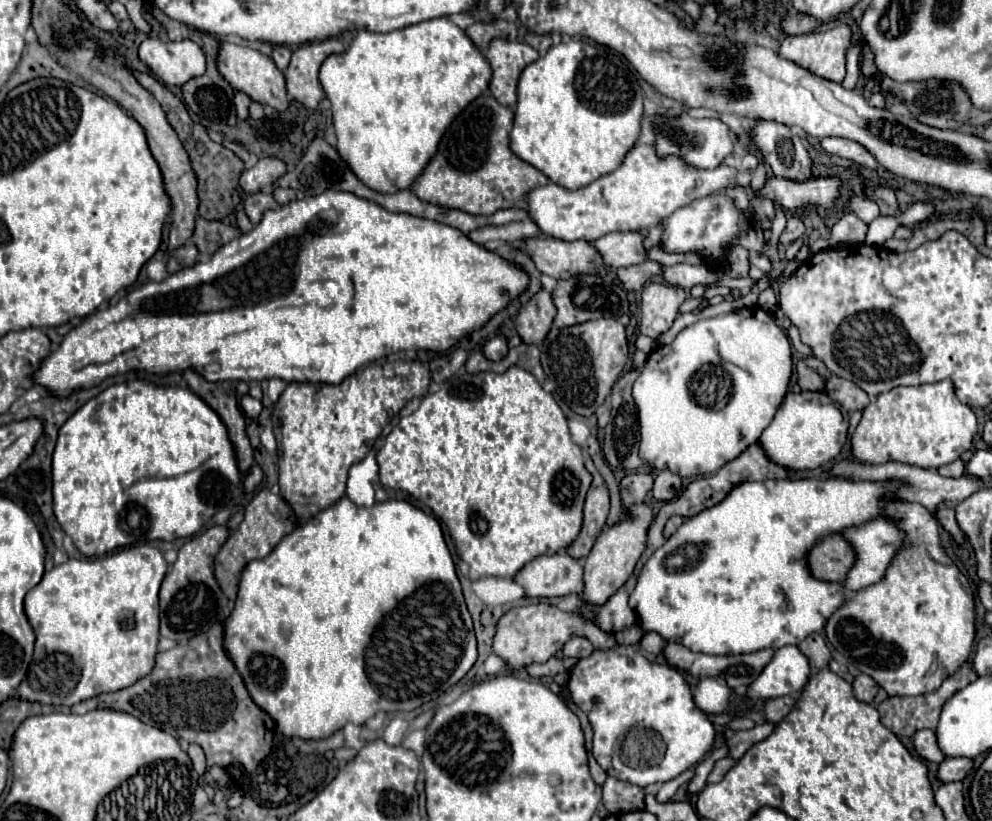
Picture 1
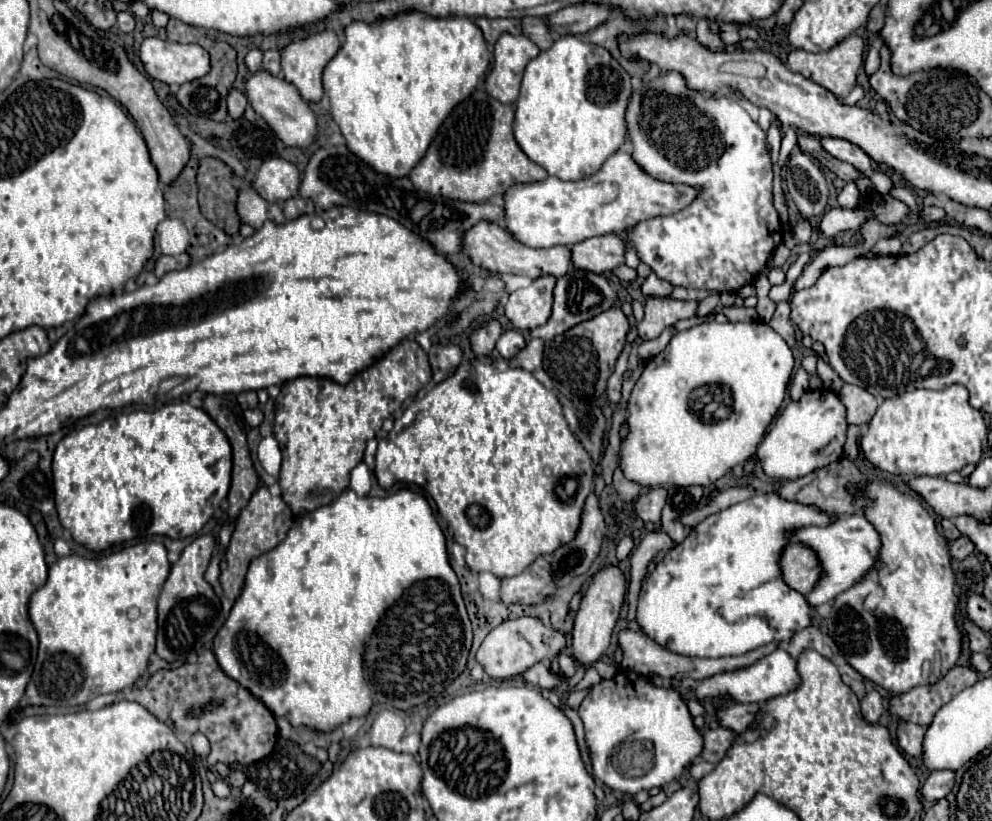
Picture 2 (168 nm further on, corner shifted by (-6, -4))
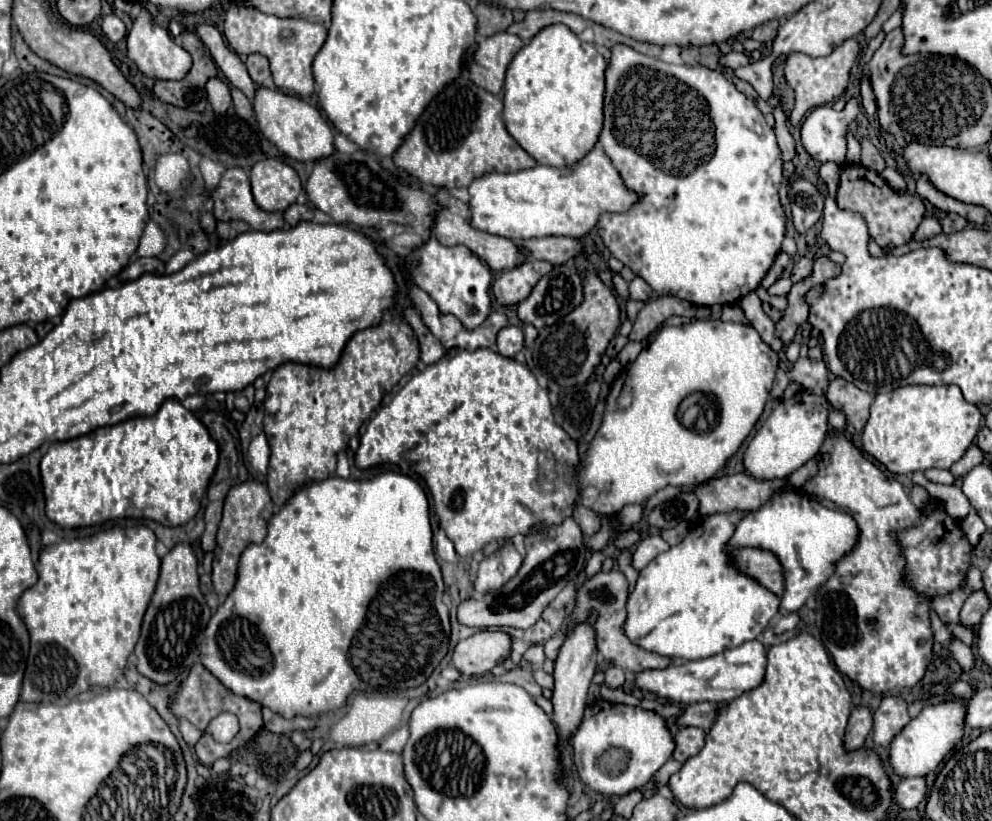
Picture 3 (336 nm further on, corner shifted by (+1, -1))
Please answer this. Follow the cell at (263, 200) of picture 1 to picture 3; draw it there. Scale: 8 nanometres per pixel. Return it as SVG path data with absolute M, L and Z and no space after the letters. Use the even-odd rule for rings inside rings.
M231 167L221 175L221 183L211 191L211 199L217 221L241 219L255 231L275 231L285 225L283 213L267 213L255 205L249 177L241 167Z

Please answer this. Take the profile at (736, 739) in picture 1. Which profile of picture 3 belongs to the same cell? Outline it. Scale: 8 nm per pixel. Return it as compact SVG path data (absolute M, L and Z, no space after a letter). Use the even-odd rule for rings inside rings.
M683 727L677 731L677 735L673 739L675 739L673 757L683 763L685 759L689 759L691 755L697 755L701 751L705 731L697 729L697 727Z

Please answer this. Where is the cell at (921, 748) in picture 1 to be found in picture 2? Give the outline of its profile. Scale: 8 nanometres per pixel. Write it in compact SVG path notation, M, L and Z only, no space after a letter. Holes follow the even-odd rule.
M900 722L898 724L898 744L906 754L918 758L922 754L924 728L912 722Z

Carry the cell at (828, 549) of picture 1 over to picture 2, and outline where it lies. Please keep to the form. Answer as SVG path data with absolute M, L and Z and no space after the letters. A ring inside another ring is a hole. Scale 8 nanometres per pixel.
M792 540L782 554L782 574L790 588L802 594L810 594L820 582L822 564L812 548Z

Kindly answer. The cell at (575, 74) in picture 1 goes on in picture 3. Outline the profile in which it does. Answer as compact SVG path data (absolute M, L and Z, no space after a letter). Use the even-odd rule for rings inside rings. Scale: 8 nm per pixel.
M547 25L543 27L531 41L529 45L525 45L509 63L507 73L505 73L505 85L503 85L503 103L505 103L505 111L503 111L503 121L507 131L511 133L511 137L537 161L543 165L551 165L551 167L567 167L567 163L575 163L575 159L579 159L579 155L585 155L587 151L591 151L591 147L595 147L599 131L603 127L603 91L605 91L605 69L607 63L603 59L603 55L599 55L595 51L595 47L591 43L581 41L569 27L563 25Z

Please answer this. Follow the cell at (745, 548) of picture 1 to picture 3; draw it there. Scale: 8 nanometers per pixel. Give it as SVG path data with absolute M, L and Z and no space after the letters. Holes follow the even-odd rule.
M733 511L727 515L709 515L691 527L687 537L671 547L667 553L657 555L639 575L635 589L627 599L627 619L623 625L625 635L637 643L645 651L653 651L671 659L705 659L725 649L739 647L745 641L757 639L771 619L777 615L779 597L771 595L771 591L763 591L759 583L751 583L751 579L743 579L743 575L735 575L731 567L727 567L727 551L725 543L731 539L743 511Z

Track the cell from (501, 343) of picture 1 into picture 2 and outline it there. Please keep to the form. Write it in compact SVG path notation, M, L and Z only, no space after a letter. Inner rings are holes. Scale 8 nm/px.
M508 330L508 332L504 332L502 338L498 338L498 342L496 342L498 354L500 354L502 358L506 358L506 360L514 358L524 346L526 346L524 336L522 336L518 330Z

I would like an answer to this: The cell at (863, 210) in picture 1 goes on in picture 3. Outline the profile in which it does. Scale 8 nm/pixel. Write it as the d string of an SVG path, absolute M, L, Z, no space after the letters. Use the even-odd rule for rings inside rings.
M823 163L821 169L819 169L819 175L821 175L823 183L827 185L827 191L829 191L831 197L835 197L835 193L837 193L839 171L841 171L841 165L839 163Z

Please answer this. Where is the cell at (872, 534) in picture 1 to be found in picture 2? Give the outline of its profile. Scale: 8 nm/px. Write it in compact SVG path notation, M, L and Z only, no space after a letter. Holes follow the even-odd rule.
M864 514L836 518L826 528L818 528L818 526L800 528L794 532L794 538L808 544L818 554L822 568L826 570L826 574L822 576L822 582L818 582L818 586L806 596L810 606L820 606L820 604L832 602L838 594L842 594L844 590L848 590L850 586L860 582L874 568L876 558L880 554L880 534L876 532L876 528L868 522L868 518Z

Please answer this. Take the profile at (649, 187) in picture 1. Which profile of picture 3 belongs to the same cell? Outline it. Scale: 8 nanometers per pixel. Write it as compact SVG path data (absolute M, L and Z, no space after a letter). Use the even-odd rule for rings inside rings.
M595 145L583 159L579 159L571 167L549 167L549 165L535 165L531 169L515 171L515 173L485 173L481 177L475 177L469 185L469 209L471 209L471 225L475 229L487 231L491 235L499 235L511 241L519 239L533 239L533 237L549 237L549 235L563 235L563 237L583 237L589 233L597 221L599 215L605 211L611 213L623 213L635 203L639 195L633 191L627 191L623 187L623 181L619 173L615 171L613 163L607 159L605 151Z

